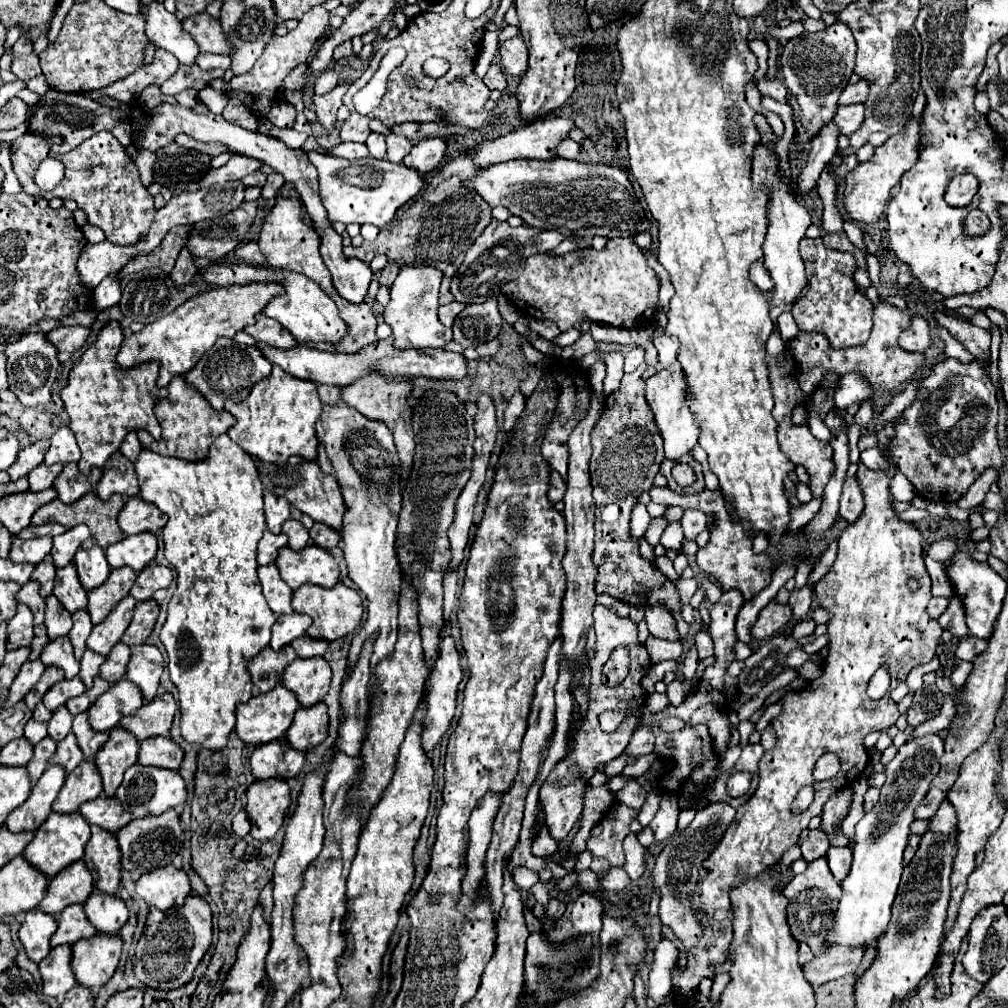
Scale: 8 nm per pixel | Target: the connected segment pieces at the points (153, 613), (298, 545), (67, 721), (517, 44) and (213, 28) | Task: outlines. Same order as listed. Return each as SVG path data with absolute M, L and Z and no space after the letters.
M154 599L136 603L134 619L132 619L130 627L126 629L126 633L122 637L122 643L126 643L128 647L144 643L146 637L152 633L156 621L158 621L158 613L160 613L160 607L158 607L158 603Z
M288 519L288 521L282 525L282 533L288 535L288 545L290 545L294 551L300 551L300 549L304 549L304 547L310 543L310 535L308 535L308 531L304 529L304 525L302 525L300 521Z
M60 707L58 711L52 713L52 719L48 723L48 735L58 743L62 741L68 733L70 733L70 727L72 727L72 715L66 707Z
M514 37L510 41L500 43L500 55L502 55L502 67L508 75L524 75L528 69L528 49L522 37Z
M206 11L184 19L182 27L198 43L200 51L230 55L230 45L228 45L224 33L222 33L220 21L210 17Z

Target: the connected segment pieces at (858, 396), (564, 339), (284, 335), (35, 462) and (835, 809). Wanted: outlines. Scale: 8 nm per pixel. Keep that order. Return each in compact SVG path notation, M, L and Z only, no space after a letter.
M848 375L848 379L842 379L838 383L838 389L834 393L834 405L838 409L848 409L850 405L870 397L872 397L872 391L864 387L864 379L860 379L858 375Z
M585 321L580 331L575 328L571 328L565 332L561 332L560 335L553 340L553 343L562 347L572 345L575 343L582 334L589 331L591 326L591 321Z
M258 315L254 325L246 325L244 331L248 335L252 335L256 341L262 341L270 347L278 347L278 349L288 349L294 347L296 341L292 337L292 333L288 333L280 323L276 323L274 319L268 319L266 315Z
M46 439L36 441L34 445L24 447L24 449L20 451L20 455L18 455L16 463L8 469L10 479L12 479L12 481L16 481L16 479L20 479L20 477L28 475L34 467L38 467L38 465L44 461L44 455L46 455L48 447L50 447L50 441L46 441Z
M844 787L836 791L824 805L822 813L822 831L828 835L832 847L848 847L850 839L840 831L842 821L846 819L850 805L852 805L852 787Z

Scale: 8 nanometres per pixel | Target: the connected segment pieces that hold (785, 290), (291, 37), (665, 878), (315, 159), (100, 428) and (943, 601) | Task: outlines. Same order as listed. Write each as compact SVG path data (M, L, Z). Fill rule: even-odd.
M762 143L756 147L756 163L752 169L752 179L756 183L756 187L766 185L768 187L768 233L766 233L766 241L764 241L764 263L772 275L774 281L774 299L772 305L790 305L794 301L794 297L802 291L802 287L806 285L806 275L804 275L804 263L800 259L800 251L798 251L798 243L804 237L806 229L812 225L812 217L808 215L808 211L804 209L804 205L796 203L796 199L788 193L786 185L780 181L778 177L778 161L776 161L776 153L774 149L764 147Z
M322 5L312 7L312 11L308 11L308 13L300 19L300 23L298 23L298 27L296 27L294 31L288 31L288 35L284 35L284 37L276 37L276 35L274 35L272 41L266 43L264 53L260 55L260 59L254 63L254 67L252 67L248 73L244 73L244 75L234 75L230 81L224 81L222 77L220 77L220 79L212 79L208 85L210 85L212 89L216 89L216 91L222 91L222 93L224 93L226 97L230 97L230 99L238 99L238 101L240 101L242 105L246 105L256 117L266 119L268 113L270 113L270 109L272 109L272 103L274 103L274 99L276 99L276 93L278 93L278 89L282 87L284 77L286 77L296 65L300 65L300 63L304 63L304 61L308 61L308 59L312 57L312 49L314 49L314 45L316 45L320 33L324 31L324 27L328 27L328 17L330 17L330 13L328 13Z
M728 803L708 805L706 809L696 813L696 819L684 829L684 833L676 833L672 839L668 839L666 847L656 857L652 881L654 881L654 887L660 889L660 919L676 933L676 937L684 947L696 945L698 939L702 937L702 927L690 909L690 899L698 883L698 867L706 859L706 855L712 853L716 843L722 839L724 831L734 819L734 813L736 811Z
M316 151L308 153L310 161L318 169L320 183L320 199L328 211L330 223L340 221L344 225L350 223L370 223L376 227L386 227L396 211L410 201L422 187L422 175L400 165L394 165L386 159L340 159L332 155L320 155Z
M110 321L96 343L84 351L80 361L72 367L68 385L62 389L62 401L70 415L70 429L82 449L82 461L86 467L102 469L112 453L116 453L130 431L146 429L154 439L160 439L160 425L154 417L156 401L168 395L166 389L156 387L158 363L142 363L134 369L120 369L116 365L116 353L124 341L118 321Z
M932 597L926 611L928 611L928 615L932 615L932 619L938 619L944 613L944 609L948 607L948 603L950 601L946 597Z

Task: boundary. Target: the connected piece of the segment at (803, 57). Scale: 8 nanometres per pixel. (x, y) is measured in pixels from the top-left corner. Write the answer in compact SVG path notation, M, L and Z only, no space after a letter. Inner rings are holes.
M840 21L818 33L802 33L800 37L794 37L784 45L780 53L780 65L784 73L784 83L790 91L796 143L806 143L816 137L816 133L834 117L840 91L844 91L852 75L854 55L856 41L852 39L850 27Z

